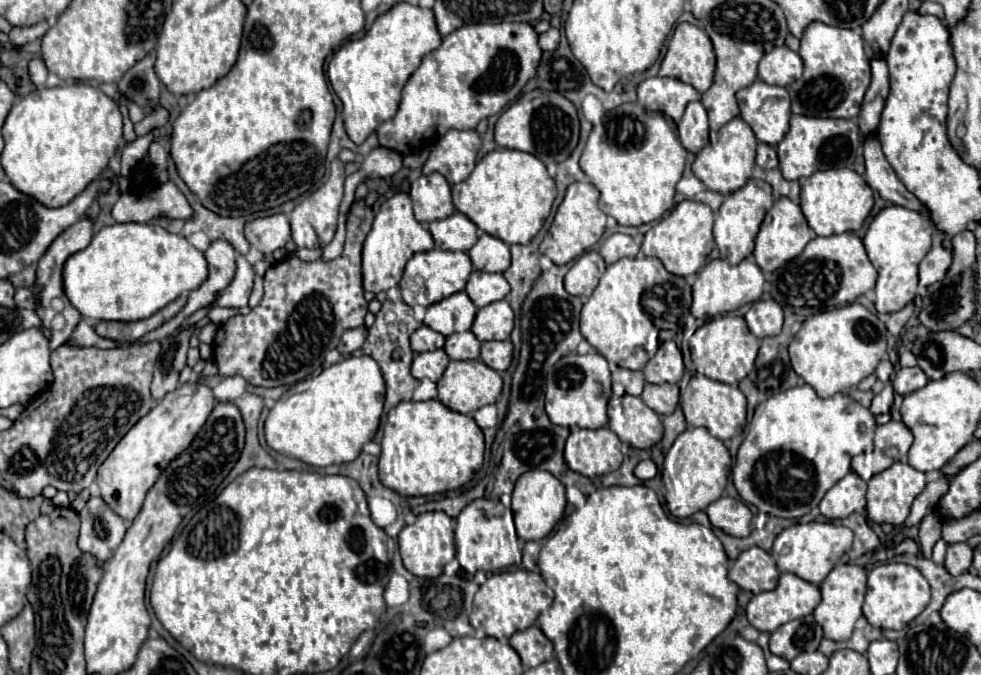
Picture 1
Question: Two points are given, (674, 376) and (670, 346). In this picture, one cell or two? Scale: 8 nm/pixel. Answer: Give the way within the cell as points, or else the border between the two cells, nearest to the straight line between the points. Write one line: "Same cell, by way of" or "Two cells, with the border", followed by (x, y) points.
Same cell, by way of (675, 375)

